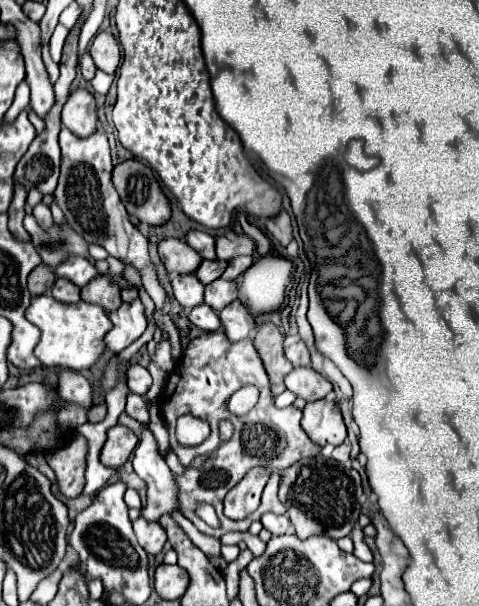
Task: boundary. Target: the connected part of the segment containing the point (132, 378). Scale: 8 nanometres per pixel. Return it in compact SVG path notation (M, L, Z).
M130 364L128 366L128 388L130 388L130 392L144 396L150 386L152 386L150 372L140 364Z

